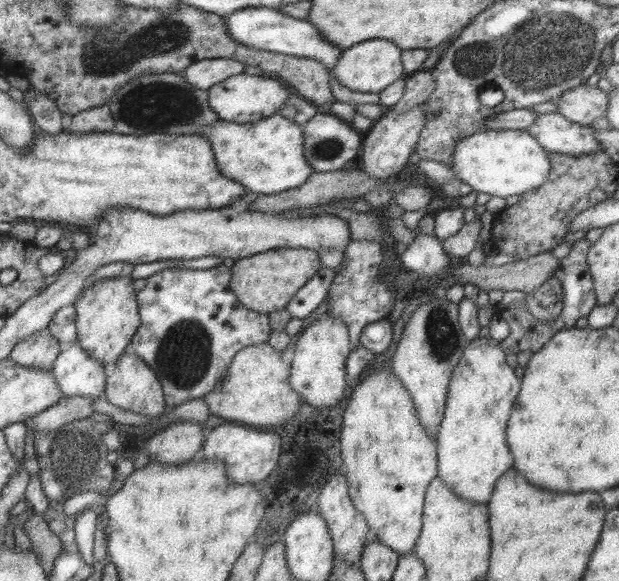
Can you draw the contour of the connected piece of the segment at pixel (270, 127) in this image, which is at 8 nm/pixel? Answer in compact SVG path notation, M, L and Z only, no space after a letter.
M278 113L256 123L218 120L204 126L198 134L210 142L220 174L242 184L246 192L270 195L288 191L302 185L315 173L314 167L304 156L301 125Z

